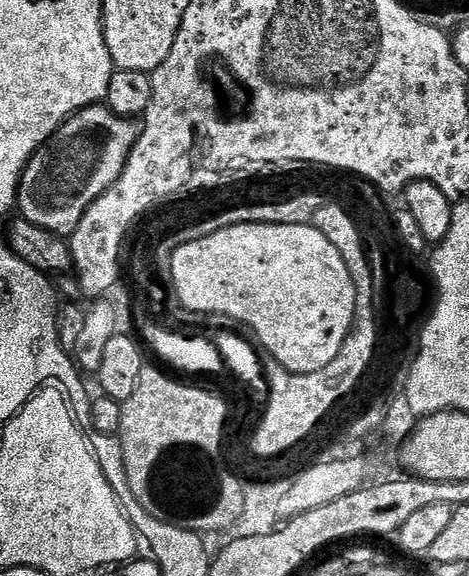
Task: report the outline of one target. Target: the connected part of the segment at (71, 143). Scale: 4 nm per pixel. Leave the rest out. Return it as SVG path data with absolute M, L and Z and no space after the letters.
M105 105L86 107L71 115L22 172L16 204L21 218L53 235L73 235L87 209L120 177L139 134L135 120L117 115Z

